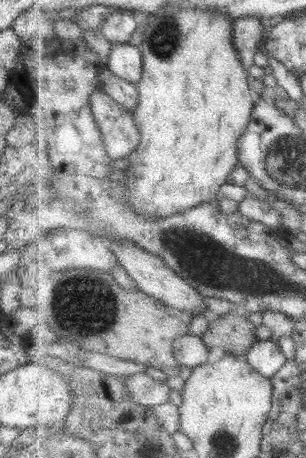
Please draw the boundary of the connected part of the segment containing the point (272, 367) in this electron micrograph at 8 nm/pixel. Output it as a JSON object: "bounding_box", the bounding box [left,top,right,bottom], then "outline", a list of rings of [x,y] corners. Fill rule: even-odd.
{"bounding_box":[247,337,290,377],"outline":[[[276,337],[272,340],[259,341],[247,354],[248,360],[267,377],[273,377],[279,373],[290,359],[283,353],[283,347],[277,342]]]}

